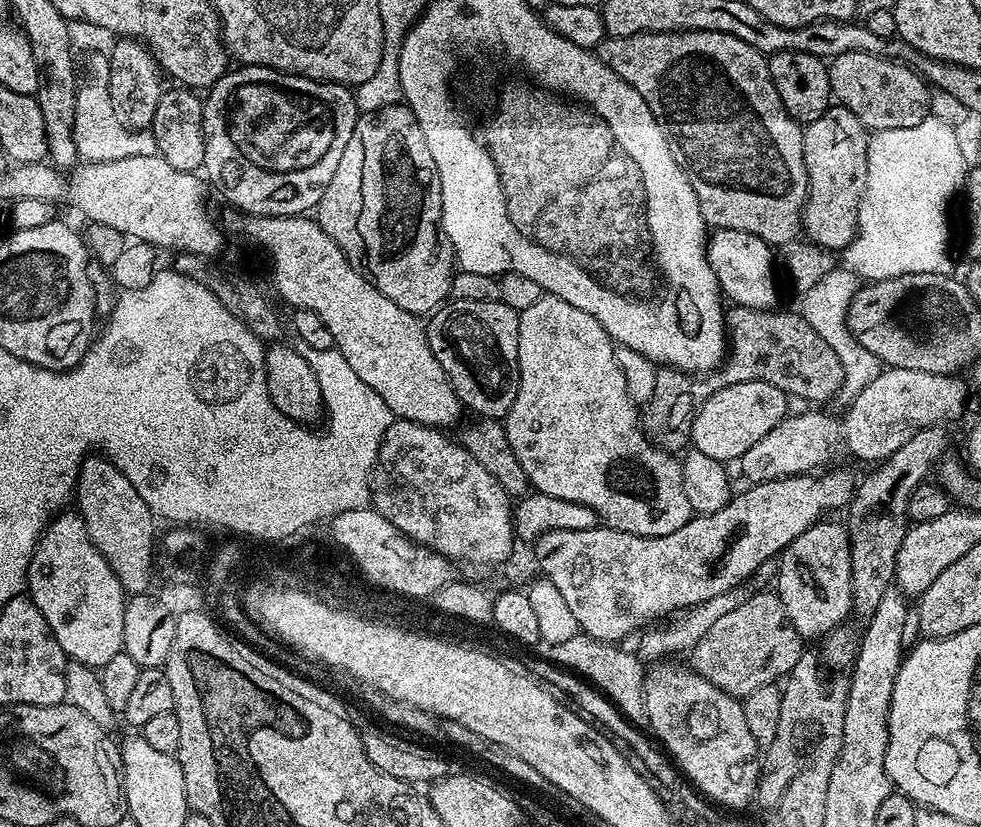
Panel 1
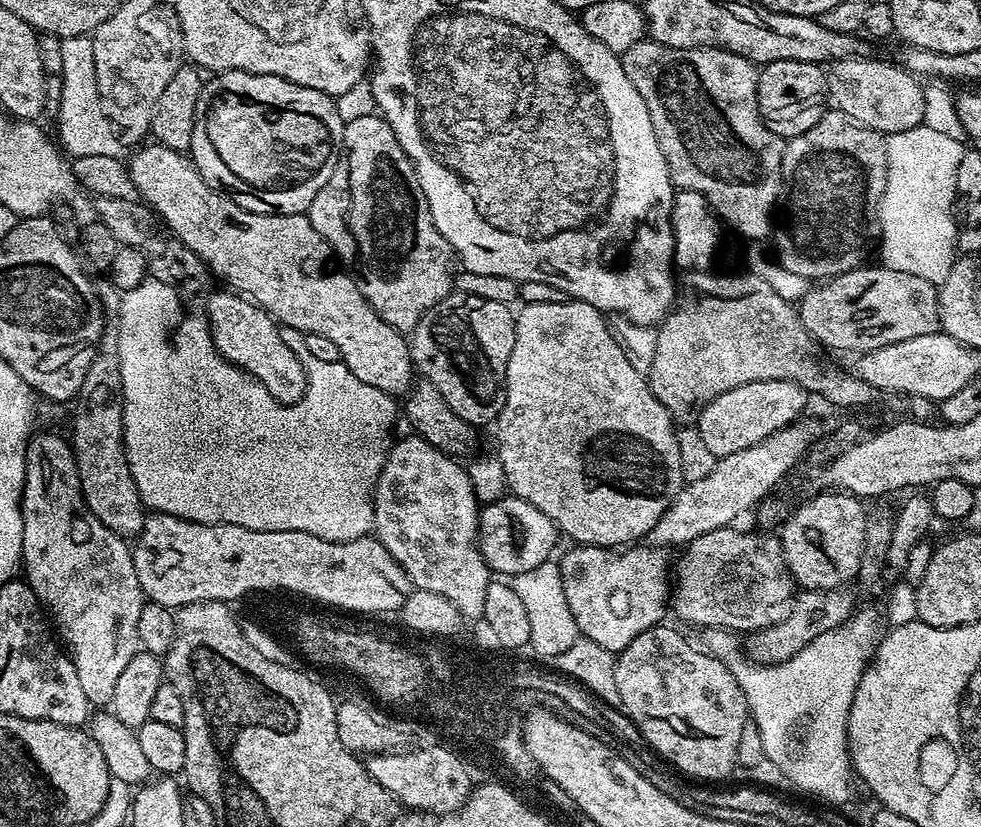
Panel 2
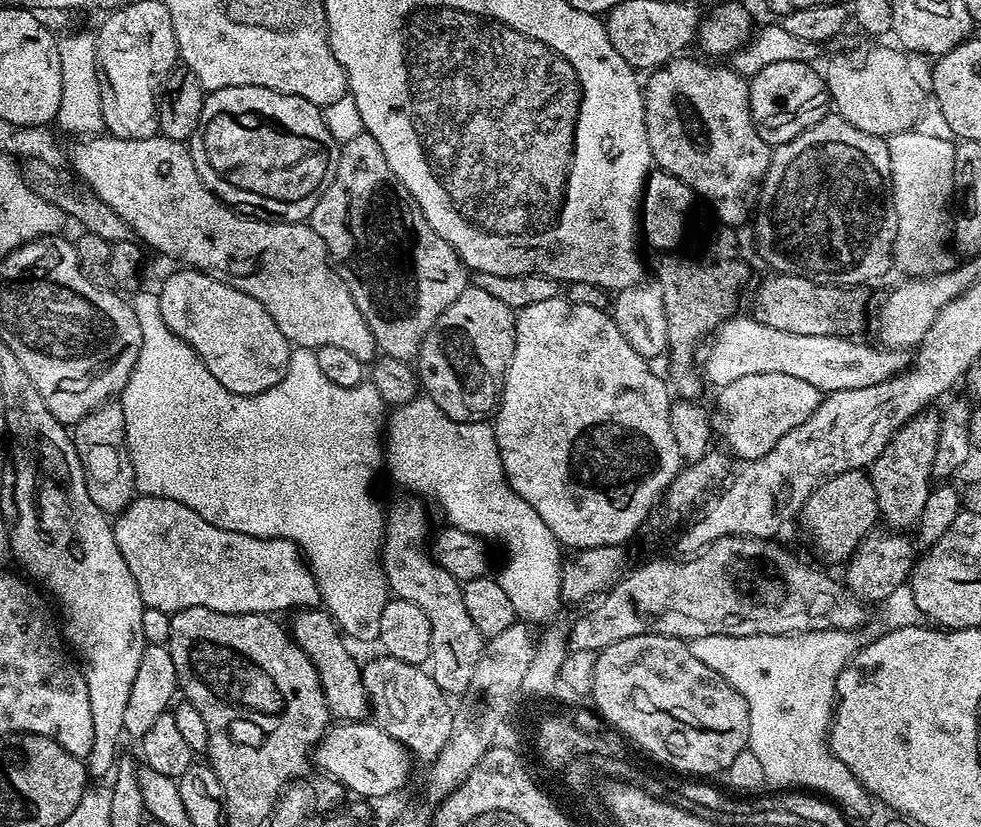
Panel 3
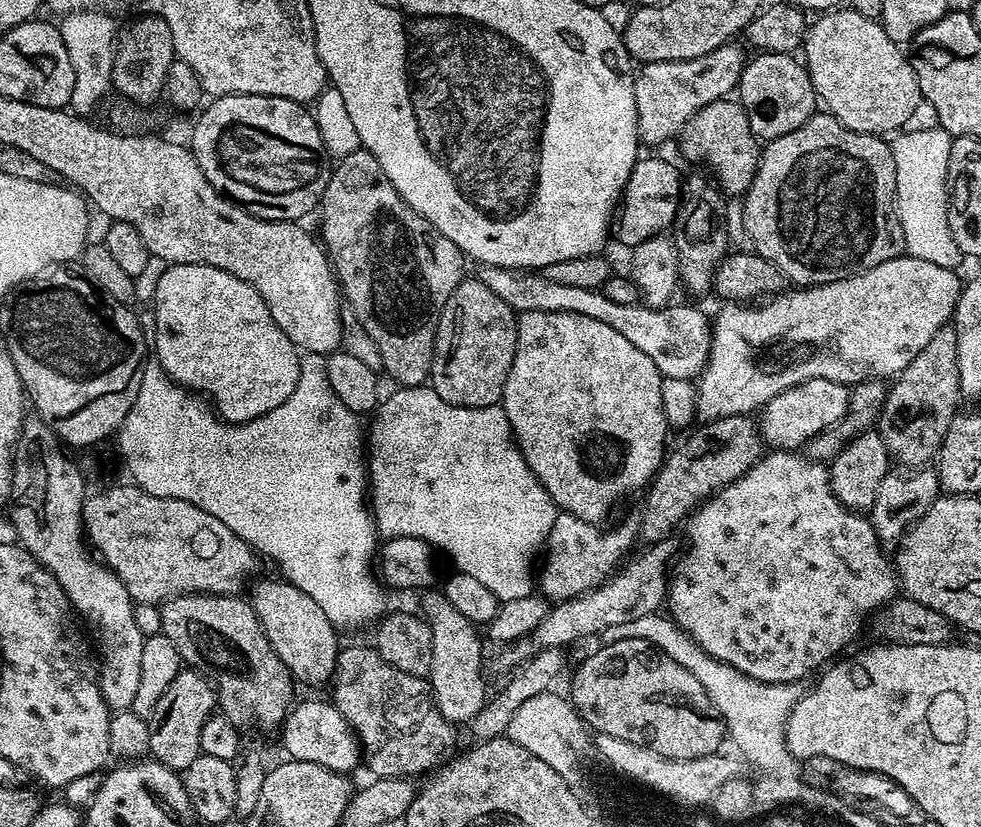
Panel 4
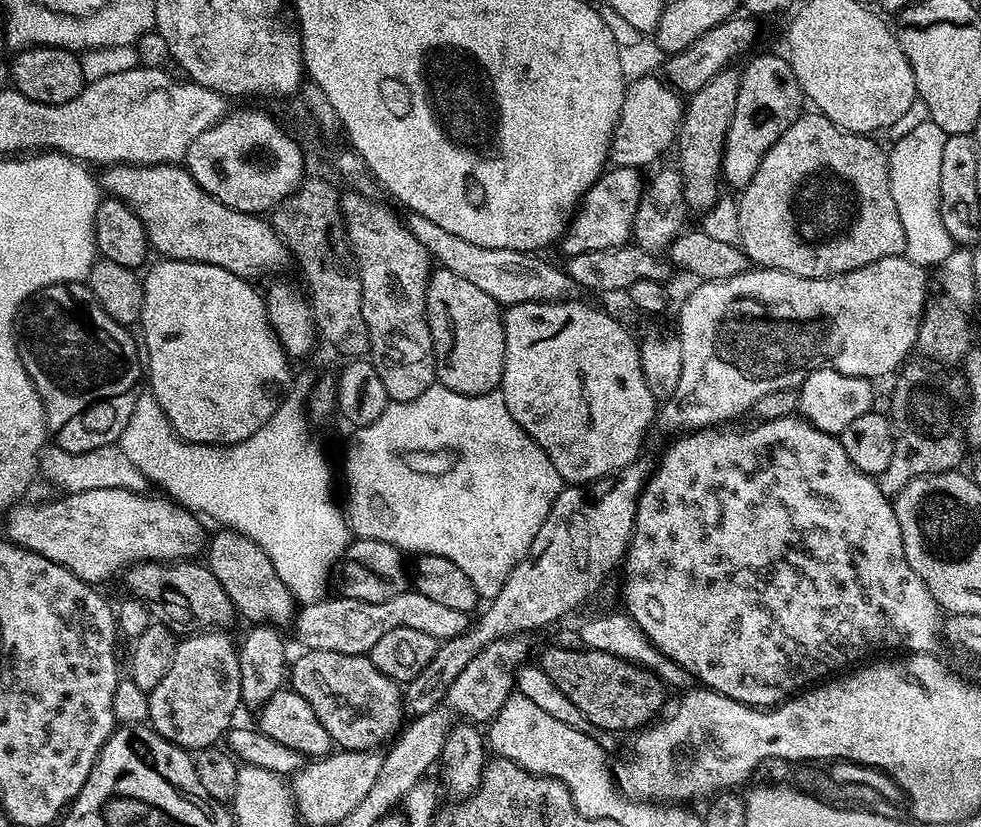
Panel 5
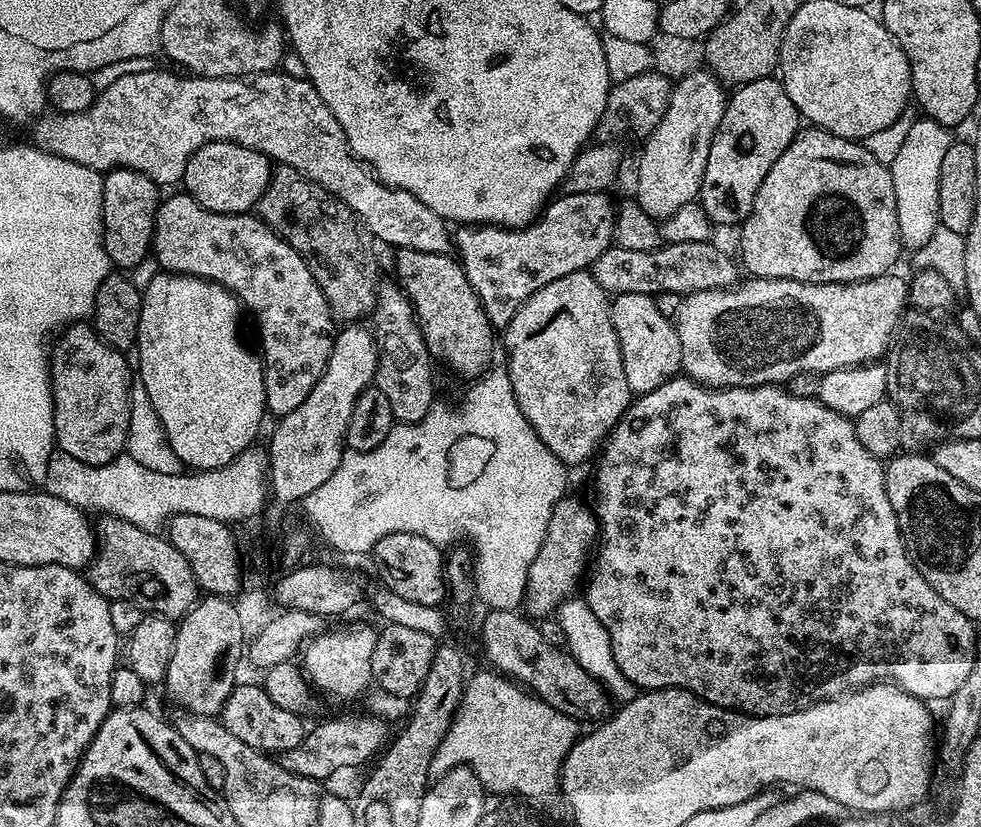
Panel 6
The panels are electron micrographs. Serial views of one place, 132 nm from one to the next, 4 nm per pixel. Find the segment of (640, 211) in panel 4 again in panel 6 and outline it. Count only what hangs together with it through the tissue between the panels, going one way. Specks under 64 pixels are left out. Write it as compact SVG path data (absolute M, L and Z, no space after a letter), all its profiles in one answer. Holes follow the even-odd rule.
M575 192L569 196L560 194L555 197L545 207L544 211L525 228L498 228L495 226L460 226L454 232L454 252L458 257L461 266L464 268L466 278L470 282L470 286L474 288L474 294L478 296L484 307L484 313L487 314L488 320L492 323L493 329L503 330L507 328L510 318L514 318L517 308L525 304L538 290L542 290L542 286L550 286L550 282L554 282L558 278L566 278L566 274L574 274L575 272L583 272L591 269L592 263L596 261L602 253L608 248L613 247L612 235L614 234L614 218L616 217L616 204L611 200L608 192Z

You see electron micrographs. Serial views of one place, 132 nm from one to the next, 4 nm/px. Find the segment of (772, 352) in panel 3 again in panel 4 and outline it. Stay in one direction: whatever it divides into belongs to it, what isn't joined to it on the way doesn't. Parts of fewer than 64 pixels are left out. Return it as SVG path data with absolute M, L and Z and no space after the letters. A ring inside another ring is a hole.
M484 266L479 269L478 278L502 302L506 302L521 312L573 312L586 314L586 318L594 318L605 326L618 330L622 338L626 338L633 346L638 346L654 366L658 366L661 377L682 378L692 380L699 377L704 365L708 363L708 351L712 345L712 325L709 317L704 317L692 304L673 302L666 308L649 308L641 302L630 306L618 306L618 302L610 302L602 290L583 288L582 286L562 286L559 282L536 270L518 268L499 268Z

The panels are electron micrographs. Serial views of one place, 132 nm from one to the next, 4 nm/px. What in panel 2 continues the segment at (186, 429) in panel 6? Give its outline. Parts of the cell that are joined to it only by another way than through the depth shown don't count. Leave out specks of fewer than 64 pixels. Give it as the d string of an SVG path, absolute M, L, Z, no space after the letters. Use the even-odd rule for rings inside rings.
M223 291L216 292L209 298L208 312L206 311L208 329L212 332L212 341L220 351L220 355L238 366L243 372L248 372L258 382L262 382L262 386L266 386L268 393L279 404L295 404L297 400L304 397L304 391L308 385L304 373L304 360L296 357L295 350L284 341L283 334L285 335L285 333L282 331L281 325L277 324L259 304L235 291Z

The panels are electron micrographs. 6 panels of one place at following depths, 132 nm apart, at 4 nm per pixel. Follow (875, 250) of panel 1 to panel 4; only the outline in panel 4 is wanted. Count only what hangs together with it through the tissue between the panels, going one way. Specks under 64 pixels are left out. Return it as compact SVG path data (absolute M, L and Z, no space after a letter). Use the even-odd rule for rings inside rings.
M941 127L934 130L901 131L891 141L891 146L896 171L896 213L902 226L907 255L956 270L960 268L962 257L958 246L954 246L954 238L950 238L950 222L948 221L948 167L950 166L952 138L952 135Z

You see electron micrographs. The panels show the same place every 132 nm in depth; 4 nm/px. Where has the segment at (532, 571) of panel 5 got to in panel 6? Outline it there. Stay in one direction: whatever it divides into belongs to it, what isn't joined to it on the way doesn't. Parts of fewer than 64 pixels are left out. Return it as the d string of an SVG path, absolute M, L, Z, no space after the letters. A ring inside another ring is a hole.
M572 494L557 500L554 510L550 514L550 522L546 526L546 534L542 538L542 546L538 550L534 562L530 562L528 571L526 608L528 606L527 611L533 617L544 618L555 613L561 602L569 599L575 593L572 591L575 590L579 580L581 583L582 577L589 567L590 557L593 555L597 540L598 525L595 511L589 505L587 508L582 501L575 500Z

